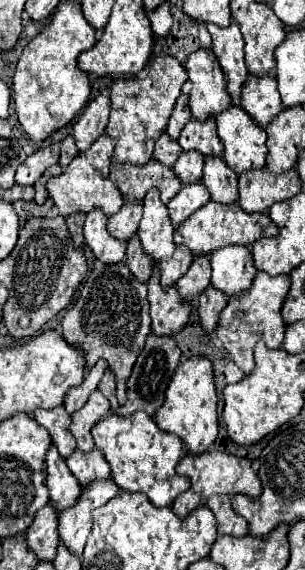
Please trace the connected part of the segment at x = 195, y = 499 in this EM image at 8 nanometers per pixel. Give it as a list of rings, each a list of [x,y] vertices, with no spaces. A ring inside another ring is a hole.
[[[204,452],[200,456],[186,454],[180,460],[180,464],[176,466],[176,472],[190,480],[190,490],[180,494],[176,498],[176,502],[172,504],[172,512],[178,518],[186,518],[192,510],[196,510],[198,506],[204,506],[206,498],[212,496],[212,494],[230,494],[230,496],[244,494],[248,498],[258,498],[260,492],[262,492],[260,478],[250,468],[250,460],[236,458],[236,456],[230,456],[230,454],[224,454],[224,452]]]

